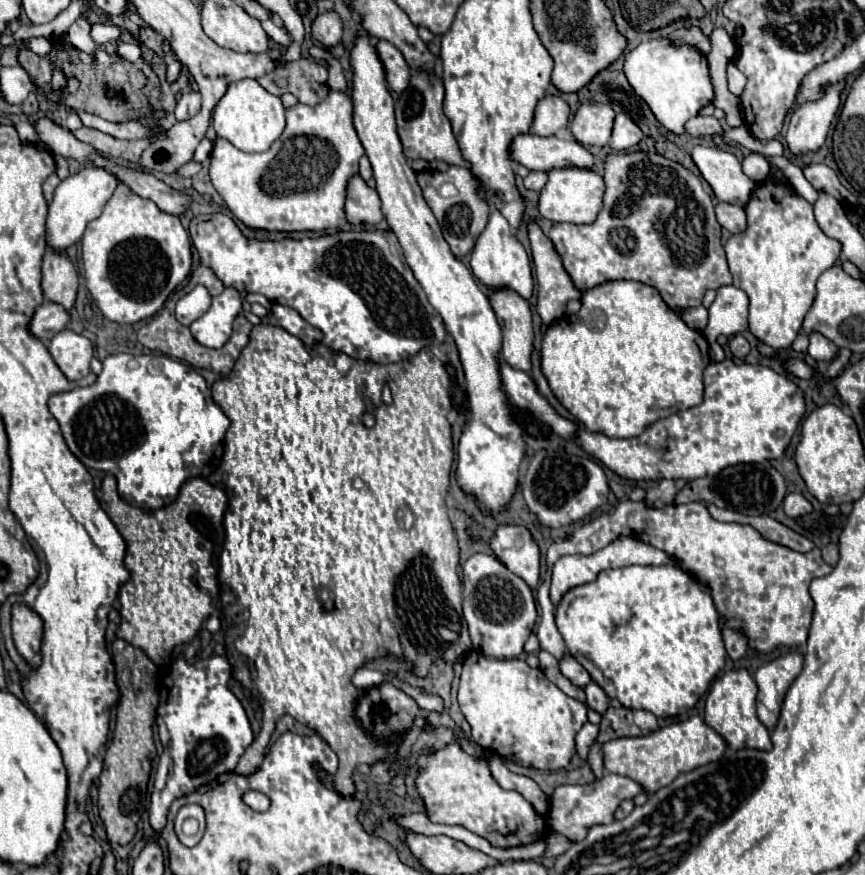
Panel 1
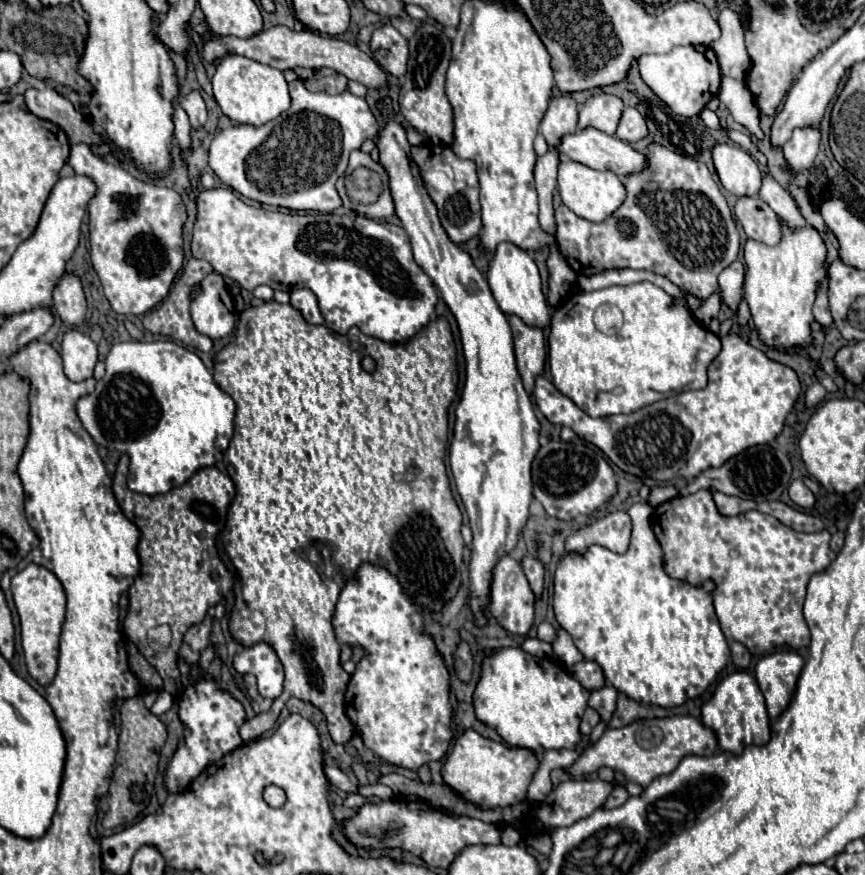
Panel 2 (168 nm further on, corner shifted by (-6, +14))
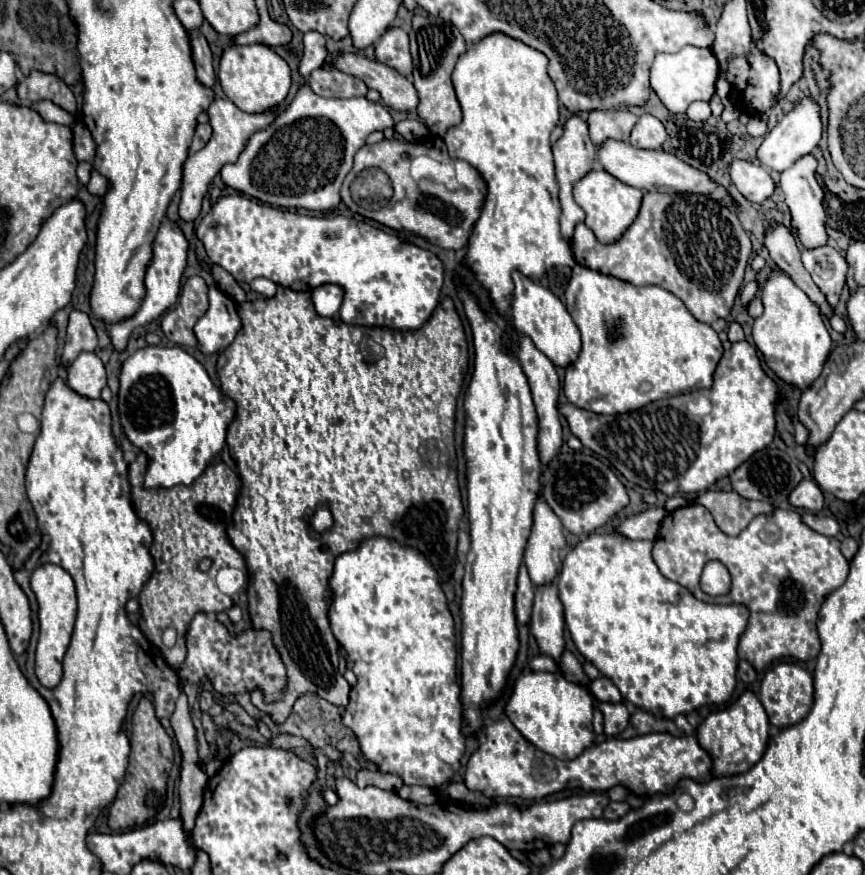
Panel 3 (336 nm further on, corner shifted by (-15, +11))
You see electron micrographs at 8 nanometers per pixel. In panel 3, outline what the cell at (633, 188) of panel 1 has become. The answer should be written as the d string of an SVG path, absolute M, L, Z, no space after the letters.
M648 191L644 193L638 217L618 241L604 245L592 229L578 223L570 245L578 265L632 285L664 287L682 299L702 323L730 315L752 251L750 237L736 211L724 203L700 193L666 195Z

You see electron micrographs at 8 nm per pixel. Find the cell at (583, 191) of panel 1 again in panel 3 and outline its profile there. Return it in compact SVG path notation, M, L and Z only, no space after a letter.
M594 167L592 171L588 171L588 175L584 175L574 185L574 201L584 209L584 213L586 213L584 223L594 231L594 235L600 243L612 243L612 241L620 239L620 235L636 219L642 195L644 193L640 189L614 179L600 167Z

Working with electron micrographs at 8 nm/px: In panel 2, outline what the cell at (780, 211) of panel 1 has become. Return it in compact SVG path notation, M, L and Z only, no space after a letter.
M783 226L783 240L771 248L755 240L745 244L745 300L751 308L753 324L759 340L783 354L801 354L811 342L811 306L815 302L817 284L825 280L827 248L819 232L811 226L791 232Z

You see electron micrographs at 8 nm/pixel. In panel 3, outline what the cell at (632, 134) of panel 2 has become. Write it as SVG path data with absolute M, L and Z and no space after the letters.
M644 113L638 117L632 135L630 135L630 145L640 147L640 149L662 149L662 143L666 141L666 129L650 113Z

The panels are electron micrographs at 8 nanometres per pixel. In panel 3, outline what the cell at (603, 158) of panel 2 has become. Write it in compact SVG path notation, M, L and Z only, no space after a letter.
M606 139L600 147L598 147L598 159L596 159L604 171L608 171L612 177L616 177L618 181L632 185L636 189L644 189L644 191L660 191L660 193L702 193L708 195L712 199L718 201L728 201L726 191L716 185L714 181L710 181L710 177L690 165L686 165L684 161L680 161L678 157L664 153L662 149L658 151L648 151L648 149L638 149L632 147L626 141L616 141L616 139Z

